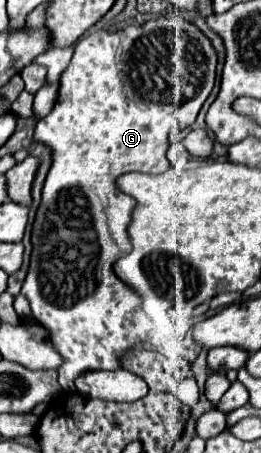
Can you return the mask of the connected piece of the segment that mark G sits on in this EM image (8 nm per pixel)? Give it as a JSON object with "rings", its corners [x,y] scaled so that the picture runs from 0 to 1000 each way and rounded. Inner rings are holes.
{"rings":[[[613,38],[444,73],[391,64],[291,95],[276,135],[230,170],[207,241],[138,272],[130,311],[192,325],[199,364],[123,497],[123,567],[77,647],[115,664],[138,709],[192,731],[192,753],[245,797],[222,810],[222,845],[245,863],[291,863],[284,837],[307,823],[345,815],[452,815],[467,779],[567,748],[567,704],[544,687],[544,656],[429,598],[429,585],[475,563],[444,532],[490,532],[483,501],[513,461],[513,439],[467,430],[437,400],[490,377],[628,382],[651,369],[636,351],[644,294],[674,267],[751,267],[774,227],[820,192],[828,139],[828,113],[805,91],[705,42],[659,46]],[[766,130],[789,130],[797,157],[774,183],[759,183],[766,170],[736,161],[736,152],[751,152],[736,135]]]}

